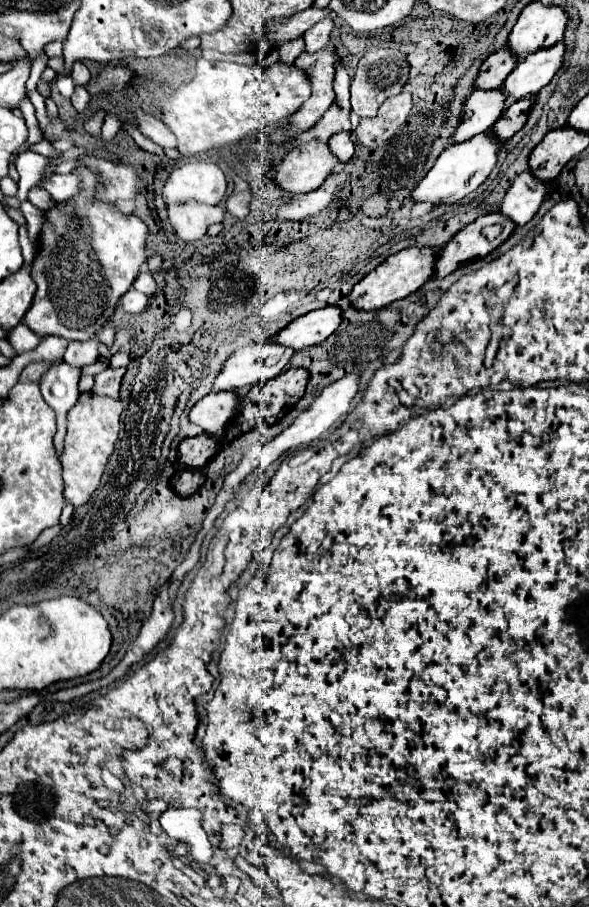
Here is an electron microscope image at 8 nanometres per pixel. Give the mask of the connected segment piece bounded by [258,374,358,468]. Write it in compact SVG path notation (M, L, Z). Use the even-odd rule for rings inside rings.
M348 374L336 382L332 382L330 386L326 386L320 396L284 430L280 432L276 438L272 438L270 442L262 444L260 446L260 468L266 468L270 466L274 460L280 458L280 454L284 454L286 450L290 448L298 448L298 446L304 446L304 444L310 444L314 438L318 438L320 434L324 434L344 412L350 410L350 400L354 398L354 394L358 392L358 376L356 374Z

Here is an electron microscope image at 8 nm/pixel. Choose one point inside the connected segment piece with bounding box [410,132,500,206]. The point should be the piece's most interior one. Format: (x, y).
(461, 168)

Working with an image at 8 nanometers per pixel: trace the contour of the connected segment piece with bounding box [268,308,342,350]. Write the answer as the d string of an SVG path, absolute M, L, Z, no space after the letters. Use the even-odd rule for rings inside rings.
M322 308L294 318L286 328L274 334L268 342L292 350L304 350L324 342L342 322L340 308Z

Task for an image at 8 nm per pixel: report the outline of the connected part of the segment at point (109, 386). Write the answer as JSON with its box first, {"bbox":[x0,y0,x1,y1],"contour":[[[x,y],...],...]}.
{"bbox":[94,368,126,400],"contour":[[[108,368],[100,374],[96,374],[96,382],[94,382],[94,392],[96,394],[104,394],[110,396],[114,400],[118,400],[118,392],[120,392],[120,382],[124,376],[126,368]]]}

